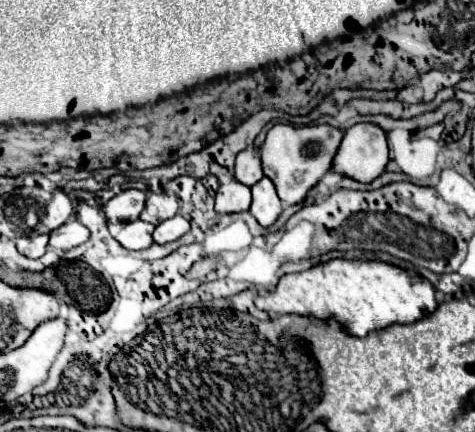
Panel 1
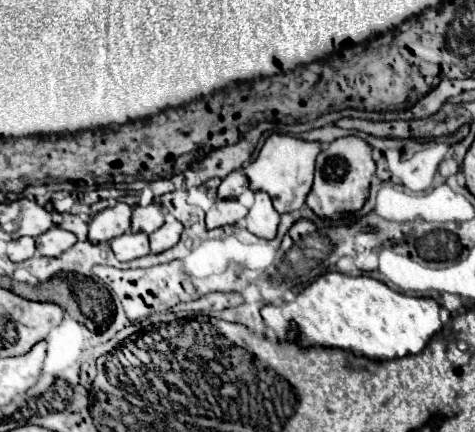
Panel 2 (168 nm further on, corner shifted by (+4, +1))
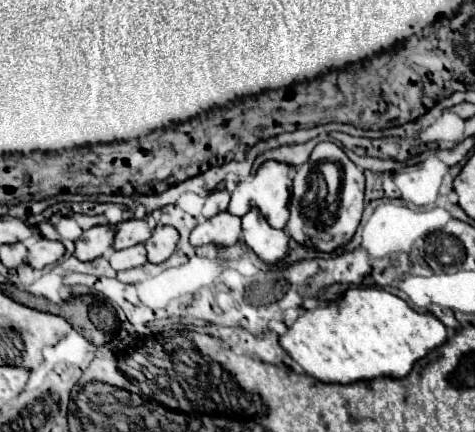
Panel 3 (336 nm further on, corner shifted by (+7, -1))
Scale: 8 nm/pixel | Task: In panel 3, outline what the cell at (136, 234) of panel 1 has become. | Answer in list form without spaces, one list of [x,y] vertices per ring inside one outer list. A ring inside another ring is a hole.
[[[137,244],[137,246],[131,246],[127,250],[117,250],[111,254],[109,258],[111,266],[115,270],[129,270],[129,268],[137,268],[141,264],[147,262],[147,256],[145,256],[145,246],[143,244]]]

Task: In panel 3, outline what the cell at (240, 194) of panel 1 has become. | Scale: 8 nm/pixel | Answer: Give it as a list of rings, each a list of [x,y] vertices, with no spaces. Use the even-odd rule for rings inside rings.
[[[219,212],[217,216],[199,222],[191,236],[189,242],[191,246],[233,246],[239,242],[241,236],[241,218],[229,214],[229,212]]]

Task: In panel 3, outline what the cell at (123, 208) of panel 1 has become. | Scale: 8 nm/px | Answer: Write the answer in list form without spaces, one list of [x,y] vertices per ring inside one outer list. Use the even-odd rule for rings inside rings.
[[[95,226],[85,230],[75,242],[75,258],[79,258],[81,262],[91,262],[103,256],[113,246],[113,236],[113,226]]]

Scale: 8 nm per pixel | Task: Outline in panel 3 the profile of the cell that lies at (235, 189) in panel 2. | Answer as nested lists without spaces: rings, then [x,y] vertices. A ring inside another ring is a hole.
[[[225,190],[223,192],[211,192],[205,200],[205,206],[203,206],[201,214],[205,218],[213,218],[215,214],[227,210],[227,204],[229,204],[229,192],[225,192]]]

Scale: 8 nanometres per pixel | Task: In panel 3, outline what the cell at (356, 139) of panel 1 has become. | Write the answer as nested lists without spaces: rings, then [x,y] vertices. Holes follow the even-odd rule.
[[[321,142],[315,146],[309,162],[301,164],[295,172],[295,178],[293,178],[293,192],[291,192],[291,200],[289,200],[289,222],[287,222],[287,232],[291,236],[291,240],[295,240],[297,244],[301,246],[307,246],[307,248],[313,248],[313,250],[319,250],[319,252],[333,252],[337,248],[343,248],[355,234],[359,222],[361,222],[361,214],[363,214],[363,208],[365,208],[365,176],[363,176],[363,170],[357,168],[347,156],[345,152],[333,144],[333,142]],[[319,162],[333,162],[341,168],[341,188],[339,188],[339,206],[337,206],[337,212],[335,212],[335,220],[329,224],[329,226],[321,226],[317,224],[317,216],[309,216],[309,204],[305,204],[305,198],[307,192],[309,192],[309,182],[311,182],[311,170],[319,164]]]

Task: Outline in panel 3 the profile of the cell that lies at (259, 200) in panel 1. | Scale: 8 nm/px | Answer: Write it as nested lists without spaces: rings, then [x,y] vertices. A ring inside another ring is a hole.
[[[257,210],[243,216],[241,238],[259,256],[259,260],[271,266],[279,264],[289,252],[289,238],[285,232],[271,228]]]

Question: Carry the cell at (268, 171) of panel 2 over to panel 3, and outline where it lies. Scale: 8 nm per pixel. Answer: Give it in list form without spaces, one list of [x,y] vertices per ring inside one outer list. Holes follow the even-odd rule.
[[[265,162],[253,180],[243,180],[237,184],[237,188],[231,194],[231,202],[227,212],[233,216],[245,216],[251,208],[257,208],[261,216],[273,226],[273,228],[283,228],[289,220],[289,196],[291,196],[291,178],[289,178],[289,166],[281,162]]]

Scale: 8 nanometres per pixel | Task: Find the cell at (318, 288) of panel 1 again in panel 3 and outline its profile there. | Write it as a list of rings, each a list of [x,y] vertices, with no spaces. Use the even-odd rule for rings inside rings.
[[[349,288],[341,300],[329,304],[325,310],[305,310],[299,320],[283,336],[279,336],[281,346],[309,376],[329,384],[353,384],[381,376],[405,378],[419,358],[445,344],[445,340],[447,328],[435,316],[415,312],[405,300],[383,288]]]

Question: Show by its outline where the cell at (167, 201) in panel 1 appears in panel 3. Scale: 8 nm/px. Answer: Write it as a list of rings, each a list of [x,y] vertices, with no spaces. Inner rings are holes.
[[[127,220],[127,222],[121,222],[117,226],[117,232],[115,232],[115,240],[113,240],[113,248],[115,250],[123,250],[123,248],[129,248],[129,246],[135,246],[135,244],[143,244],[147,242],[151,236],[151,228],[147,224],[147,220]]]

